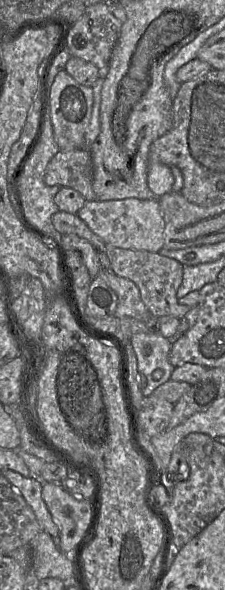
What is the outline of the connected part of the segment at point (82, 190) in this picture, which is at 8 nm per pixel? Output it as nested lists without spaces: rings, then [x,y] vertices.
[[[85,148],[59,151],[46,167],[44,182],[48,186],[73,188],[86,201],[96,200],[92,189],[93,164],[90,151]]]

